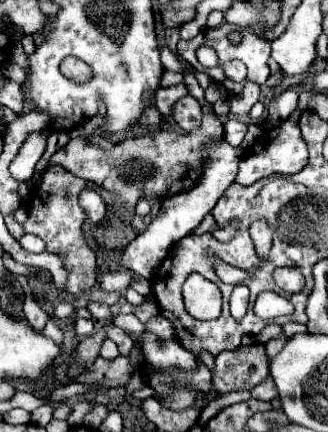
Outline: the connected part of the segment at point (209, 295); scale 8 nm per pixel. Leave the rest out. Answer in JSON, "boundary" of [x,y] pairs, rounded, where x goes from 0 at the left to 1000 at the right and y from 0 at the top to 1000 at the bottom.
{"boundary":[[[588,632],[558,660],[564,715],[601,743],[662,738],[677,720],[677,681],[659,657]]]}

